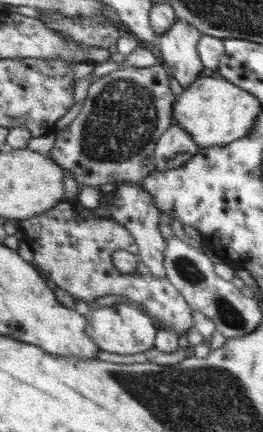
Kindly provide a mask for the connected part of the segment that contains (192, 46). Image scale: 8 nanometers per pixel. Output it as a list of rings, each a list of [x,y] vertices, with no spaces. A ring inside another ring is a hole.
[[[177,17],[175,25],[161,36],[159,46],[164,63],[184,89],[206,74],[198,50],[202,35],[199,29]]]

